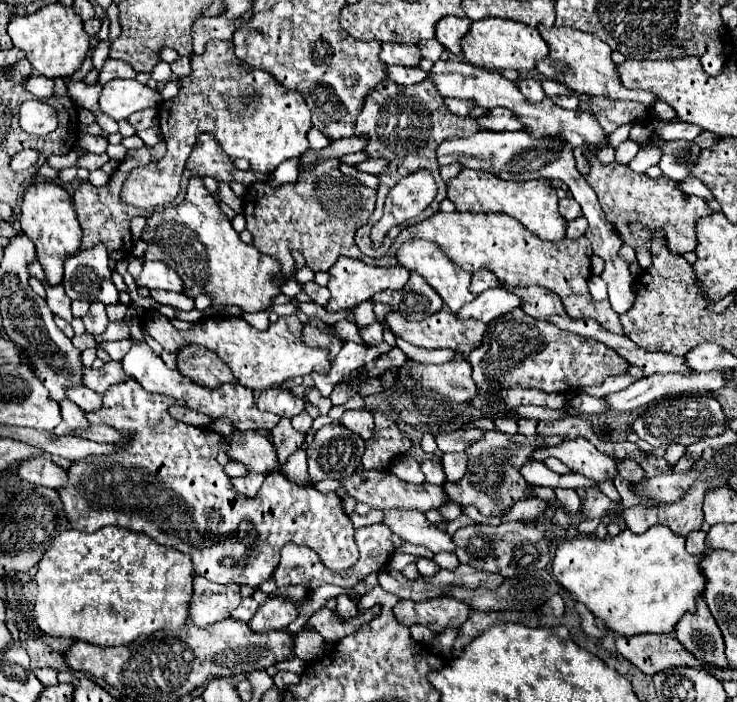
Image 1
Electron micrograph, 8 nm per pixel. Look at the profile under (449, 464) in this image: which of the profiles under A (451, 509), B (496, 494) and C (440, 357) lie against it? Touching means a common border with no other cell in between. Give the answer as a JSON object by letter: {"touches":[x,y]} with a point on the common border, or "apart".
{"A":"apart","B":{"touches":[464,472]},"C":"apart"}

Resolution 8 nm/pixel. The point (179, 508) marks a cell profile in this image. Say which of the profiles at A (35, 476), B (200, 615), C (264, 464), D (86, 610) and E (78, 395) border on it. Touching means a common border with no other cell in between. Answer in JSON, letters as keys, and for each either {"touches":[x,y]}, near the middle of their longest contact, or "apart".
{"A":{"touches":[65,481]},"B":{"touches":[215,581]},"C":{"touches":[228,444]},"D":{"touches":[140,533]},"E":{"touches":[99,407]}}

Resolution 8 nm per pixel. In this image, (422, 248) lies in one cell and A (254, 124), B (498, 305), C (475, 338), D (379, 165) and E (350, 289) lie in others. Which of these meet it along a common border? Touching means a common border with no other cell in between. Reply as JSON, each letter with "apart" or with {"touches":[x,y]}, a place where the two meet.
{"A":"apart","B":{"touches":[466,303]},"C":{"touches":[449,309]},"D":"apart","E":{"touches":[404,267]}}

